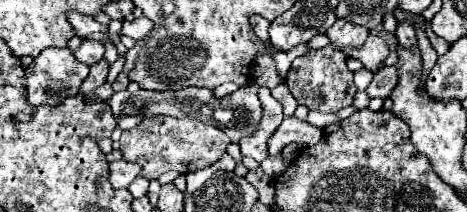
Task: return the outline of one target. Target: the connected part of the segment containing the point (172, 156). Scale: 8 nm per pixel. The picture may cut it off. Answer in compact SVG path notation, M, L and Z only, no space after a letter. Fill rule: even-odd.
M155 116L145 118L139 126L125 130L121 136L121 152L127 162L139 164L141 176L145 178L159 178L163 172L175 170L175 172L197 172L201 168L207 168L221 160L227 154L229 138L217 128L203 122L197 122L195 118L169 118L169 116Z

